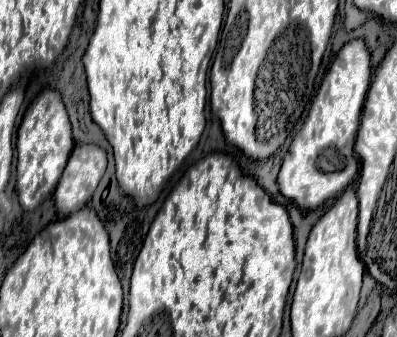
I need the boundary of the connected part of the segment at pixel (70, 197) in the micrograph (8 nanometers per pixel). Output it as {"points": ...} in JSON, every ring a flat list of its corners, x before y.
{"points":[[76,144,54,192,60,216,80,210,94,194,106,170,106,152,96,144]]}

